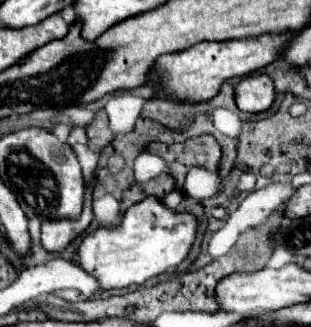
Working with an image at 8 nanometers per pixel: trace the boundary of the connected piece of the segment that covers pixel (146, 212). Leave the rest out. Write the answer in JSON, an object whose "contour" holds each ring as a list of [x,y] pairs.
{"contour":[[[148,195],[144,201],[132,205],[120,223],[120,227],[114,229],[96,229],[94,233],[88,233],[78,249],[78,265],[94,275],[100,281],[102,289],[120,289],[128,285],[140,285],[152,277],[158,277],[170,269],[176,269],[190,253],[198,233],[198,219],[194,213],[178,213],[162,203],[160,197]]]}

